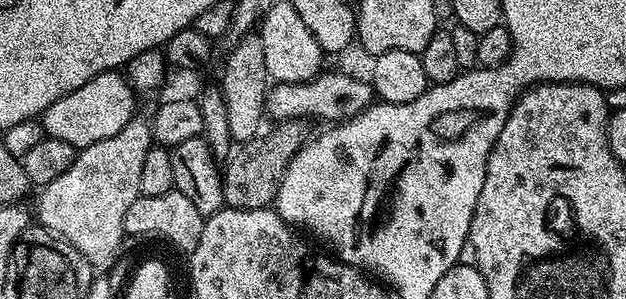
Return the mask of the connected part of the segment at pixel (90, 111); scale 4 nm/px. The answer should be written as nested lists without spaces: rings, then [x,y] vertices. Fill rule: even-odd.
[[[122,72],[102,73],[89,79],[89,83],[77,87],[77,91],[69,91],[61,99],[57,99],[57,103],[50,105],[41,114],[44,134],[53,139],[65,139],[65,143],[74,145],[76,150],[101,143],[101,139],[117,135],[121,127],[125,127],[125,123],[136,116],[135,100],[137,94]]]

